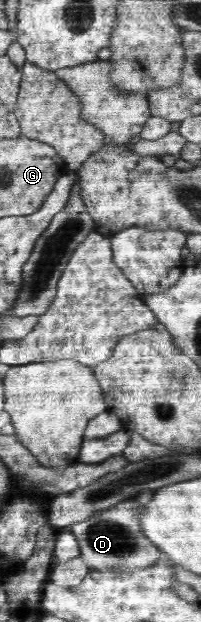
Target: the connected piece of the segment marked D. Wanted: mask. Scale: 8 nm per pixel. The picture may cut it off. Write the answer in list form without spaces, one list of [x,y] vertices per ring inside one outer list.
[[[134,499],[117,503],[112,507],[94,512],[82,521],[71,523],[70,531],[80,543],[81,556],[92,570],[122,570],[132,567],[148,567],[165,557],[148,539],[144,539],[137,527],[137,508]]]

